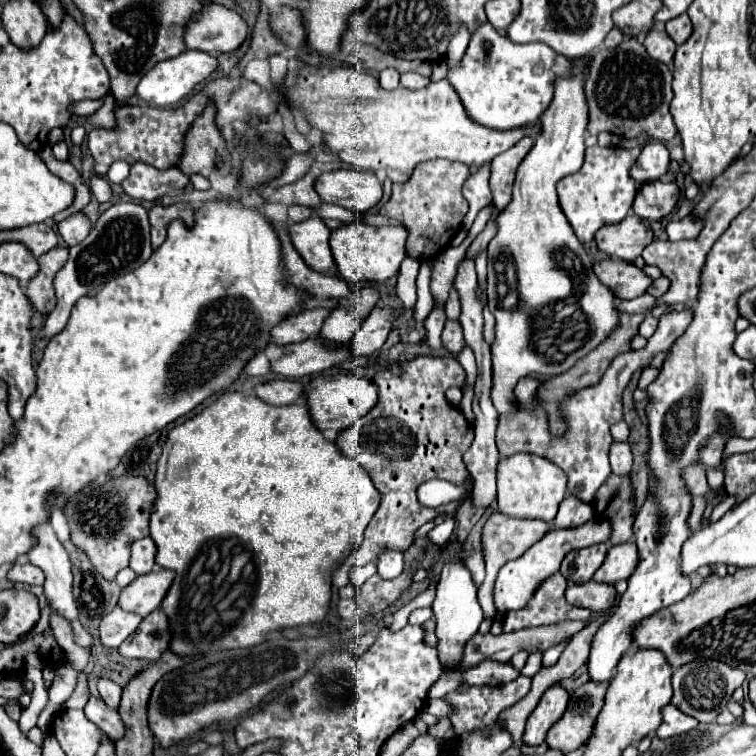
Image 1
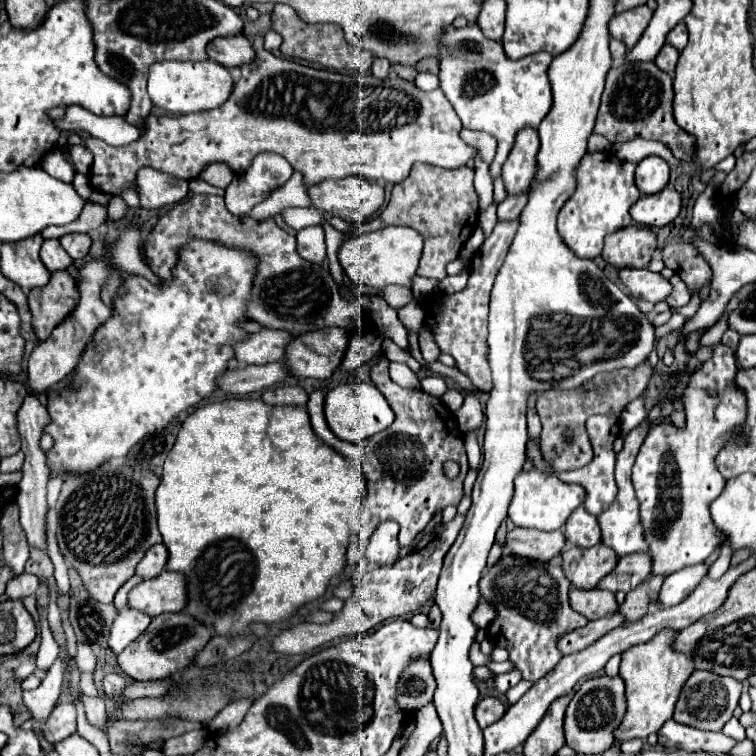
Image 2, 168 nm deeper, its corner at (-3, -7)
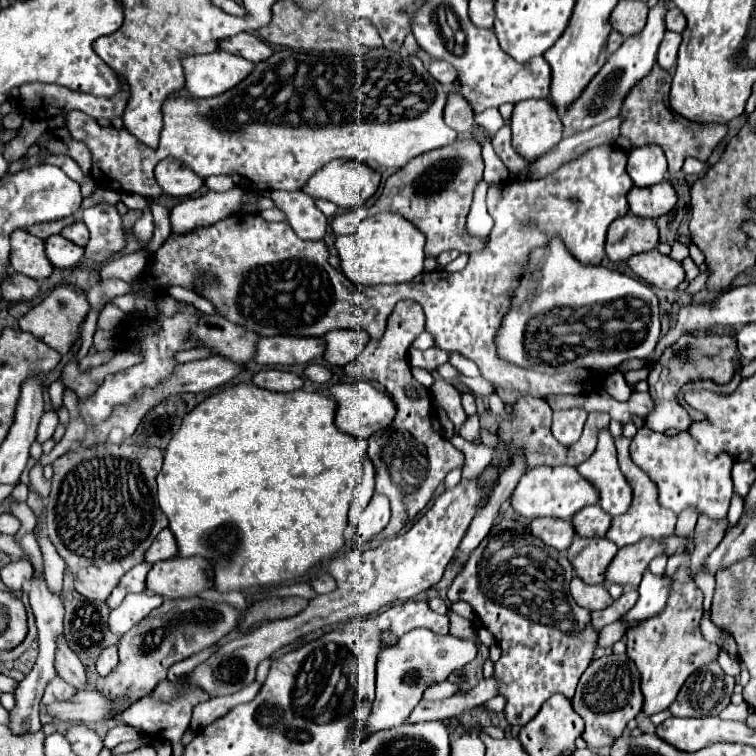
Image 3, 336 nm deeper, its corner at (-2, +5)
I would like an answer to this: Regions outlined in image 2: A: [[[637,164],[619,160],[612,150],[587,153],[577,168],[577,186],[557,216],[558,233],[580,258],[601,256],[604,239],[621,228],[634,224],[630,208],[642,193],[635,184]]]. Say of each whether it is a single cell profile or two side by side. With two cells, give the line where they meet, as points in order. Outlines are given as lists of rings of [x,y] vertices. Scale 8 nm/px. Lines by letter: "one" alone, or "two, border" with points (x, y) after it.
A: one

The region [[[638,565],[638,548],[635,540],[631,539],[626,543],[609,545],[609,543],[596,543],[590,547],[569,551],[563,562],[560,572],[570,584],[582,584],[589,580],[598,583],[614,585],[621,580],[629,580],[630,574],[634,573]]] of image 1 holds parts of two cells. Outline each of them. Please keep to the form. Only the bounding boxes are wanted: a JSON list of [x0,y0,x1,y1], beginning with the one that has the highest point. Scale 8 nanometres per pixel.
[[592,540,638,585],[561,542,609,584]]

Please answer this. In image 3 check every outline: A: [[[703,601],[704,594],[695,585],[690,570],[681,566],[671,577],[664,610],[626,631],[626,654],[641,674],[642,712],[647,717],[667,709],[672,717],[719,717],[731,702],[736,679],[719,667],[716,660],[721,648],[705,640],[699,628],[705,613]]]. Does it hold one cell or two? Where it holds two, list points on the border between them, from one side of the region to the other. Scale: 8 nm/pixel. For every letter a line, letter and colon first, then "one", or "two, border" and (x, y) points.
A: two, border (716, 661), (699, 667), (682, 684), (676, 697), (668, 706), (669, 708)

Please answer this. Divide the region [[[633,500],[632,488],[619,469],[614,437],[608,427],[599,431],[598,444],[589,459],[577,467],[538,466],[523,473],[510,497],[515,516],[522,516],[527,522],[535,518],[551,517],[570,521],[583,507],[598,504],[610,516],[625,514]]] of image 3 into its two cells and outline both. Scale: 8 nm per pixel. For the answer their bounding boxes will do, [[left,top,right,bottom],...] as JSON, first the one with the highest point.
[[577,427,633,516],[510,465,599,522]]

